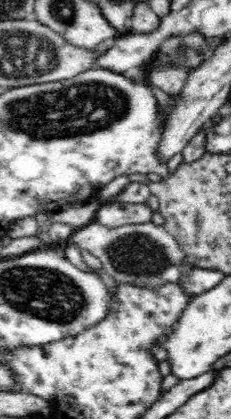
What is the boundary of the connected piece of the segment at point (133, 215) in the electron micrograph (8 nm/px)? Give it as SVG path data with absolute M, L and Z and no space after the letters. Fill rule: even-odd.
M111 201L101 204L96 212L95 221L107 227L121 227L121 225L141 225L151 222L157 213L147 203L120 203Z

